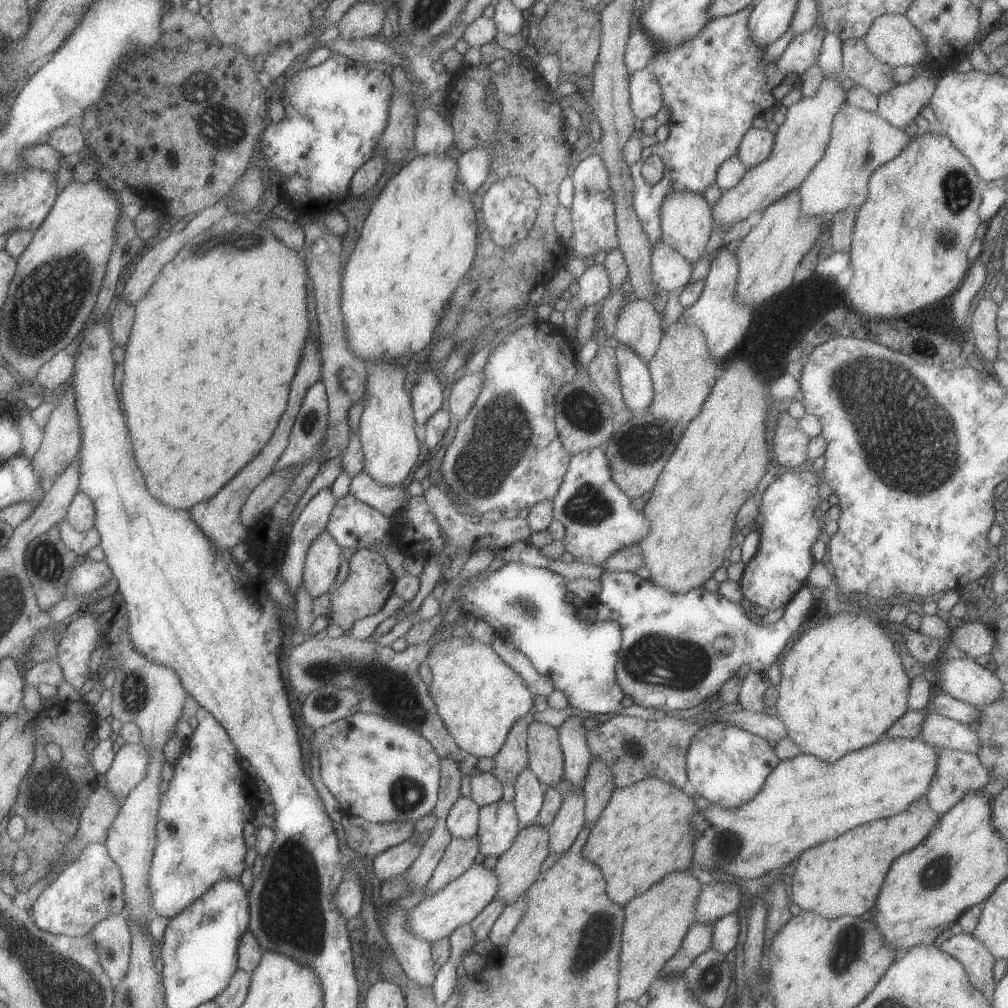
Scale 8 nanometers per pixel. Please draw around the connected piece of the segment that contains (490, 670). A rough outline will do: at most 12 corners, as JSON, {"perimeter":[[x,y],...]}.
{"perimeter":[[470,636],[438,641],[429,693],[458,746],[494,756],[536,698]]}

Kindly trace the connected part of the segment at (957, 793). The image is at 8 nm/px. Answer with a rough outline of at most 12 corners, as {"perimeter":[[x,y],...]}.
{"perimeter":[[938,749],[925,797],[941,815],[990,782],[976,753]]}

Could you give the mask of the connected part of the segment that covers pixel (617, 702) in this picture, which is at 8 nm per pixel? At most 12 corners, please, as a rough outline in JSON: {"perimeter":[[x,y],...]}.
{"perimeter":[[506,562],[453,600],[547,674],[569,706],[623,708],[622,631],[566,579]]}

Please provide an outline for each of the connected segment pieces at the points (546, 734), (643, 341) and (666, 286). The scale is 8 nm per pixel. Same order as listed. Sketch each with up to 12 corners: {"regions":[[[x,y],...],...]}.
{"regions":[[[527,728],[529,767],[548,787],[565,776],[557,728]],[[634,297],[617,317],[616,342],[647,363],[664,334],[663,316]],[[664,241],[653,246],[654,284],[668,293],[691,282],[691,262]]]}

